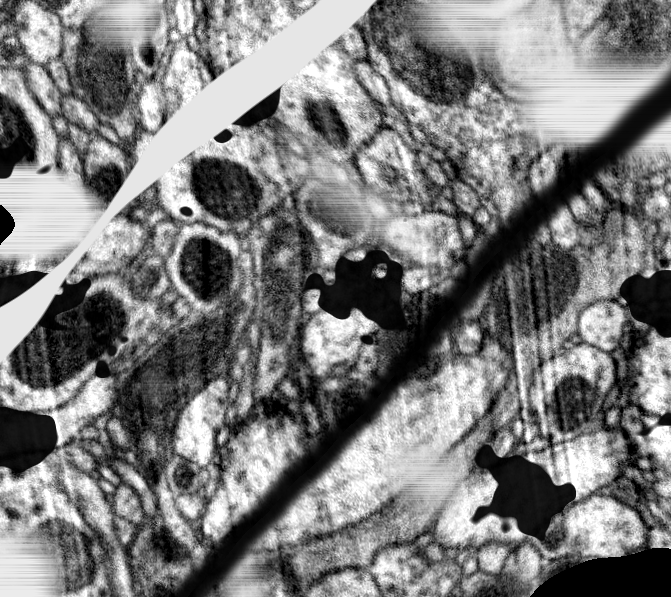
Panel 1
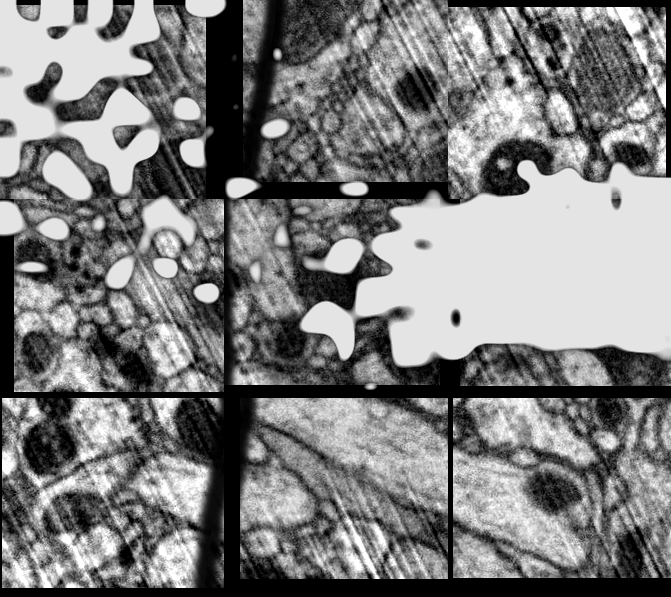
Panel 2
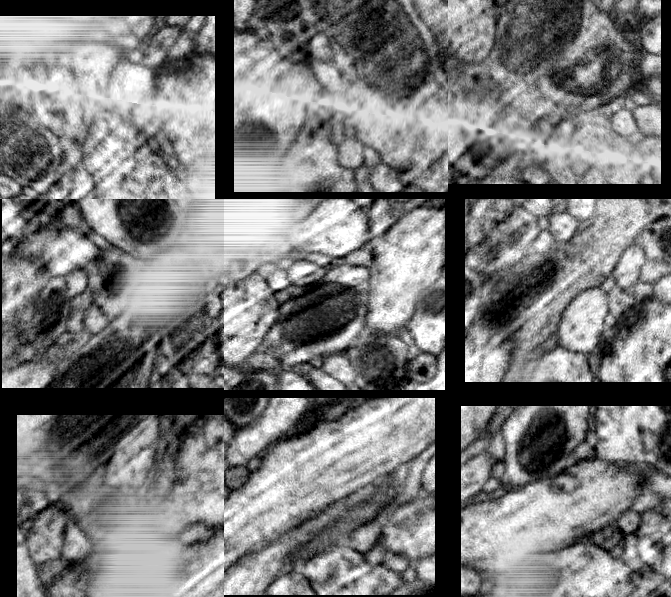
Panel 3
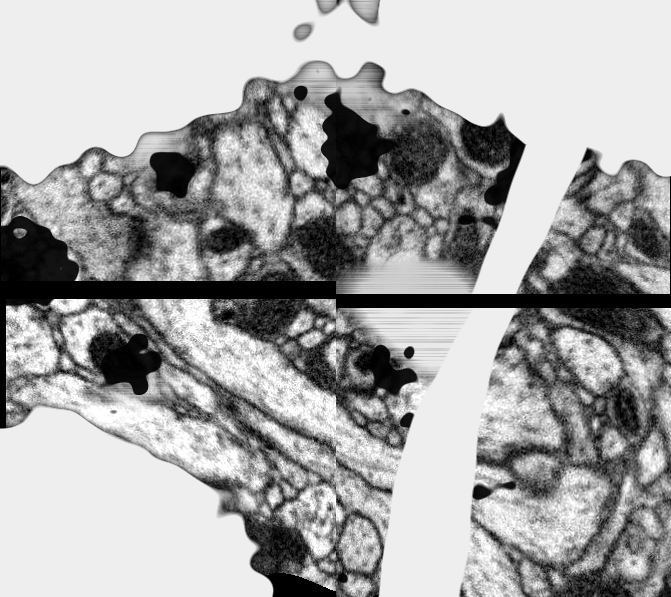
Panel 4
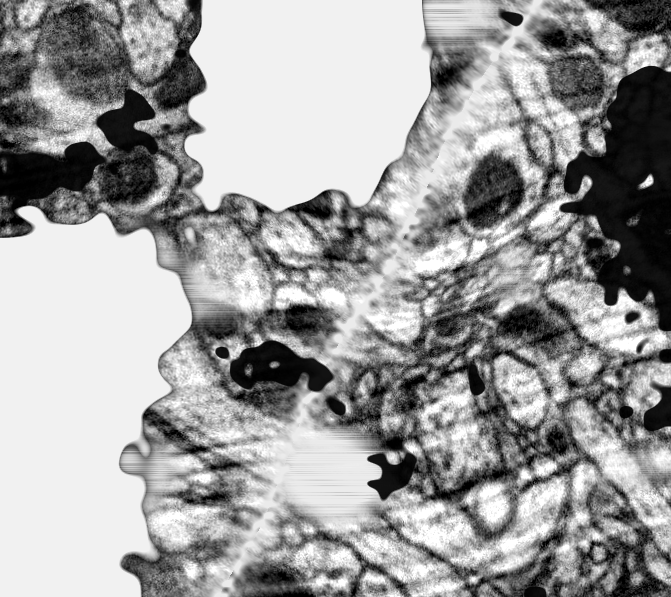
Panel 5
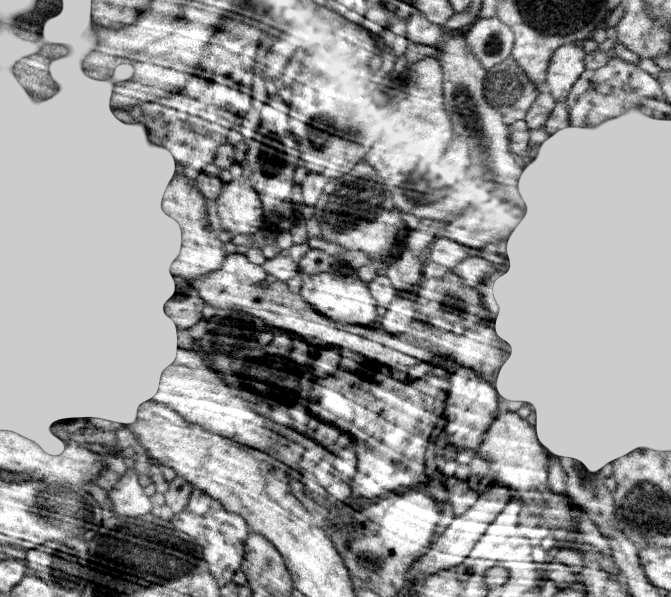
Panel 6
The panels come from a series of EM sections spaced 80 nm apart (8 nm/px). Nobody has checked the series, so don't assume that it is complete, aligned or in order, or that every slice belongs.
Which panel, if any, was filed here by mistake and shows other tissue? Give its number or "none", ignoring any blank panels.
none

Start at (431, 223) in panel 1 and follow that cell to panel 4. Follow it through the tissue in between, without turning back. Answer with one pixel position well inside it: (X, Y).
(316, 143)

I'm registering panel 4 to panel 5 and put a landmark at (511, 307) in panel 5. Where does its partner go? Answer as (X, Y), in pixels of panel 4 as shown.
(565, 272)

